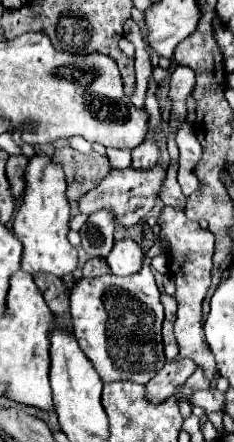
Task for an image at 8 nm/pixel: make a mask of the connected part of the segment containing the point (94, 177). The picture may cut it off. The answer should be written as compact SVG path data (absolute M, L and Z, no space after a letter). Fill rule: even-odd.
M62 147L54 153L52 161L64 165L66 183L68 183L66 195L70 201L80 201L90 189L94 189L112 171L108 157L96 151L82 155L72 147Z

